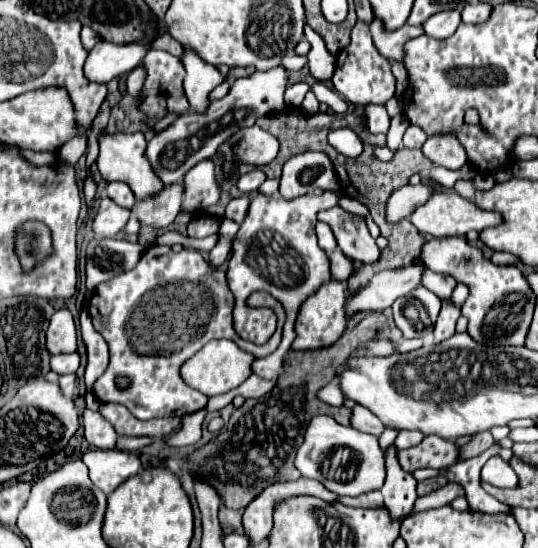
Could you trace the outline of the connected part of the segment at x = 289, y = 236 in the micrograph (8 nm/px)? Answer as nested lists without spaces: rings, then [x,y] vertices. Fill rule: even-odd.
[[[323,192],[321,196],[313,194],[313,196],[301,196],[295,200],[285,200],[281,196],[265,196],[265,194],[253,194],[251,198],[247,218],[239,228],[239,234],[235,238],[233,252],[229,258],[229,268],[227,268],[229,288],[235,296],[235,310],[233,310],[235,330],[245,340],[251,340],[257,344],[263,342],[263,338],[259,336],[261,326],[255,324],[255,320],[263,316],[257,314],[259,308],[247,306],[247,298],[255,290],[267,290],[271,296],[275,296],[283,304],[287,312],[287,322],[283,328],[283,340],[279,348],[273,354],[265,358],[257,358],[253,362],[253,372],[261,378],[277,380],[283,374],[283,358],[296,338],[295,321],[299,306],[303,304],[305,298],[315,294],[321,284],[331,280],[329,258],[317,244],[315,222],[317,222],[317,214],[323,208],[331,208],[339,202],[339,196],[341,196],[339,192]]]

